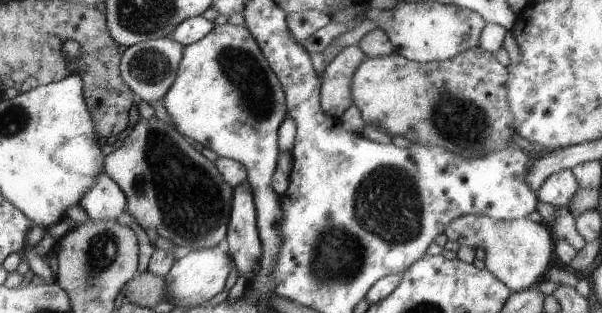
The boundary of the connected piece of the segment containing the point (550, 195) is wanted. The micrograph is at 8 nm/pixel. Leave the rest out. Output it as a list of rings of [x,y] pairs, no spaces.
[[[563,168],[553,172],[536,189],[535,194],[538,201],[542,201],[552,206],[567,206],[571,195],[575,193],[578,185],[575,176],[570,168]]]

